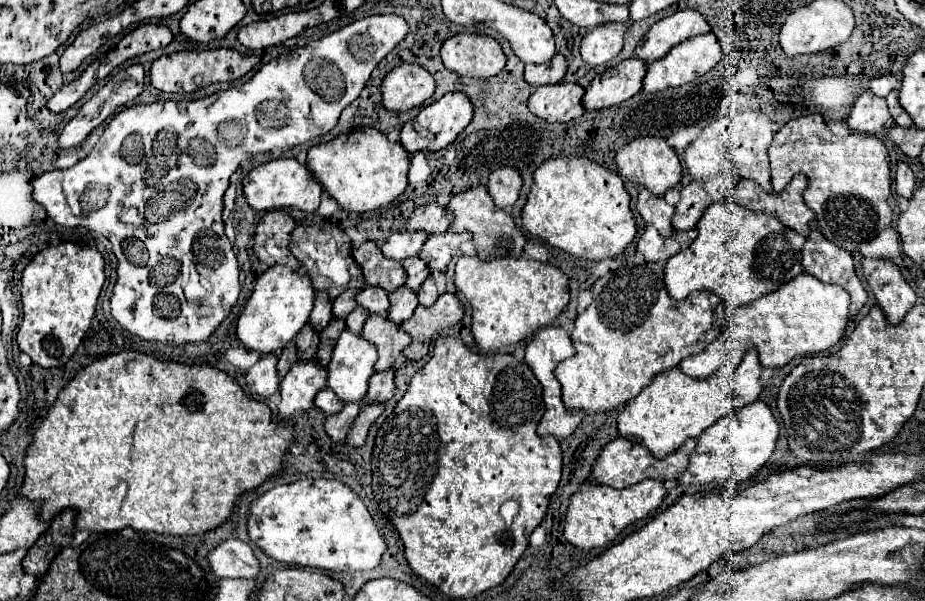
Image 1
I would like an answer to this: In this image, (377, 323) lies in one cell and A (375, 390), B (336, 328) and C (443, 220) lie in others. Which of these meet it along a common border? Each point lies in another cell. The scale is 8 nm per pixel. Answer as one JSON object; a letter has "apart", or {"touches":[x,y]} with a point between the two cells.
{"A":{"touches":[385,369]},"B":"apart","C":"apart"}

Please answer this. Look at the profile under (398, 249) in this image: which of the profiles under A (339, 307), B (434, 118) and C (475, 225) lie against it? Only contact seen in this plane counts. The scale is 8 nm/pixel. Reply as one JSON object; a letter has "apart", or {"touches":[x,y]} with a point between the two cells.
{"A":"apart","B":"apart","C":"apart"}

